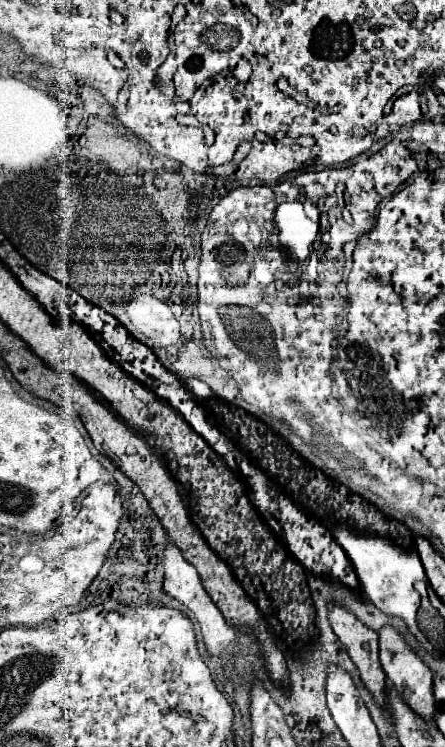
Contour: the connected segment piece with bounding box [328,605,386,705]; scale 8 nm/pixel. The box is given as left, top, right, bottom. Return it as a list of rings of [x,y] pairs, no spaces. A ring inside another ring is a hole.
[[[328,605],[328,621],[338,639],[346,645],[366,689],[380,705],[386,705],[386,675],[378,661],[378,633],[368,629],[342,605]]]

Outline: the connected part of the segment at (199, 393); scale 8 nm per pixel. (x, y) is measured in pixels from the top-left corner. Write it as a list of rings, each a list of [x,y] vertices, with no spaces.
[[[184,379],[186,383],[186,389],[192,391],[196,397],[200,399],[210,399],[210,397],[216,397],[214,391],[204,383],[204,381],[198,381],[198,379]]]

